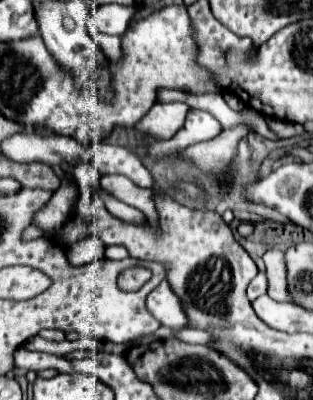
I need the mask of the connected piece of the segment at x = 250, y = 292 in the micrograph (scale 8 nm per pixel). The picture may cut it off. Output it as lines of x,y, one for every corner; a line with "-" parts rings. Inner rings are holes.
258,273
258,275
256,275
256,279
252,279
252,283
248,285
246,295
248,295
248,299
250,299
250,301
254,301
258,295
264,295
264,293
266,293
266,289
268,289
268,279
266,279
266,275
264,275
264,273

